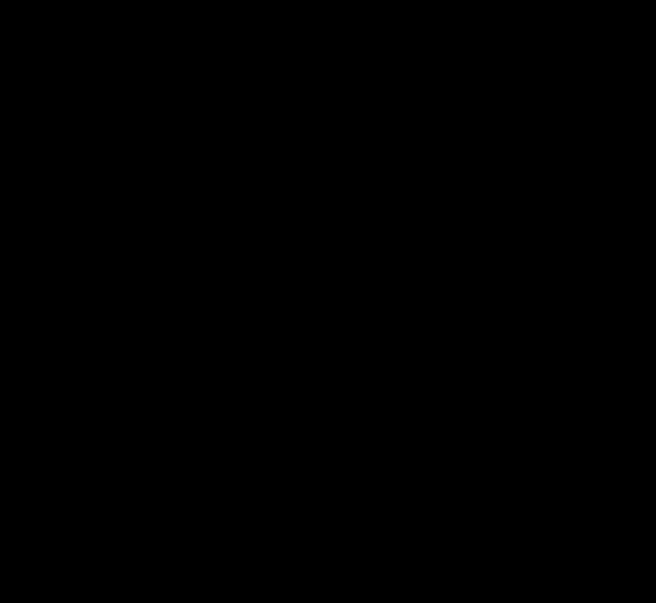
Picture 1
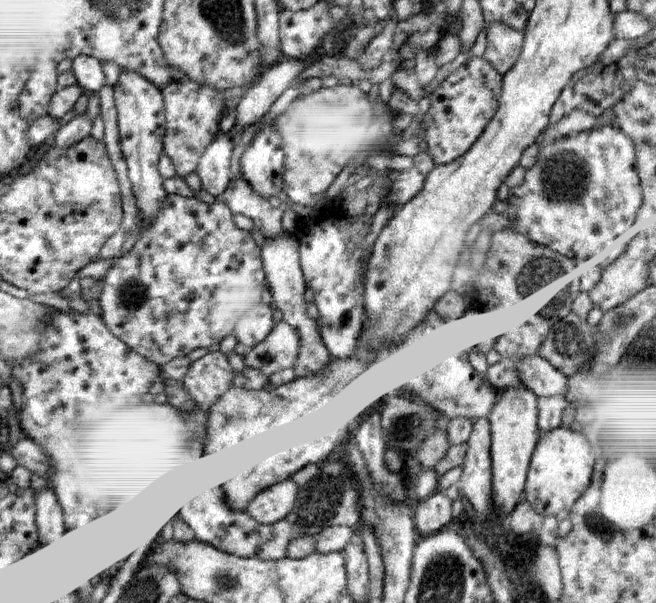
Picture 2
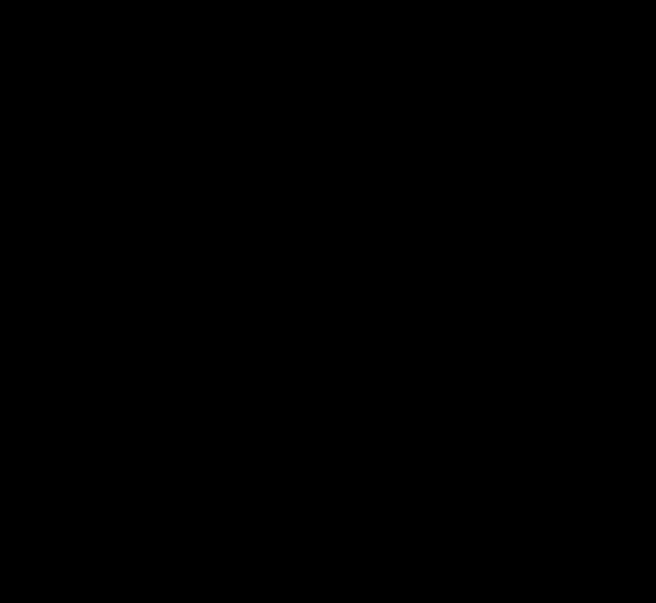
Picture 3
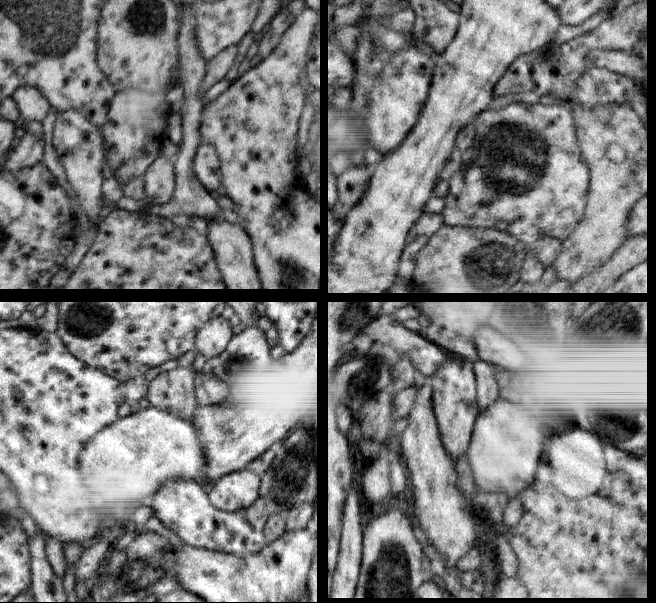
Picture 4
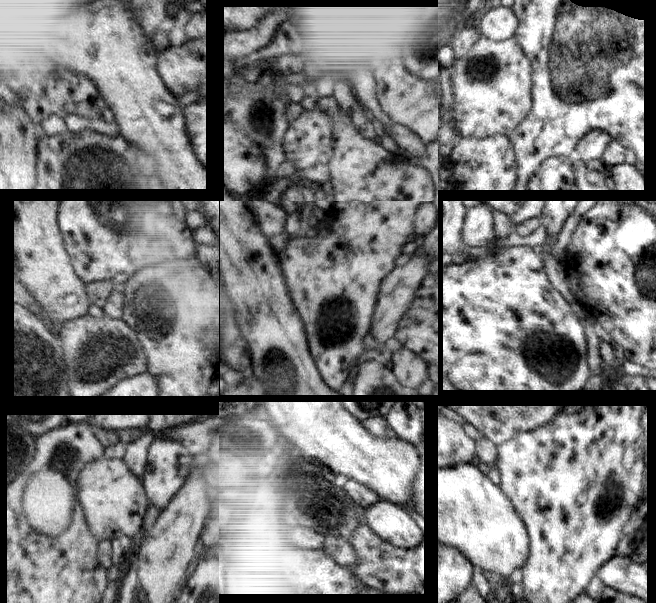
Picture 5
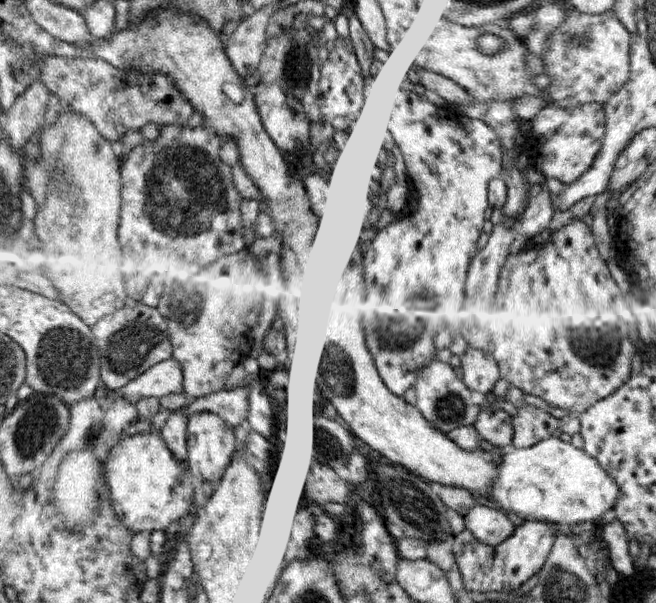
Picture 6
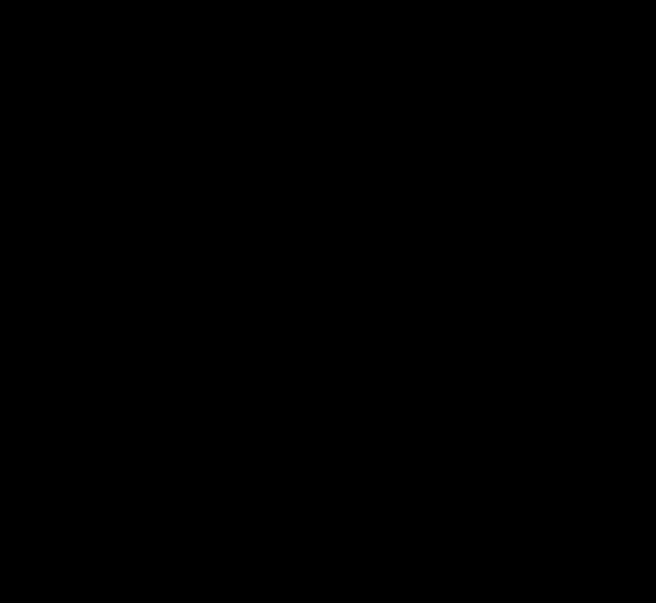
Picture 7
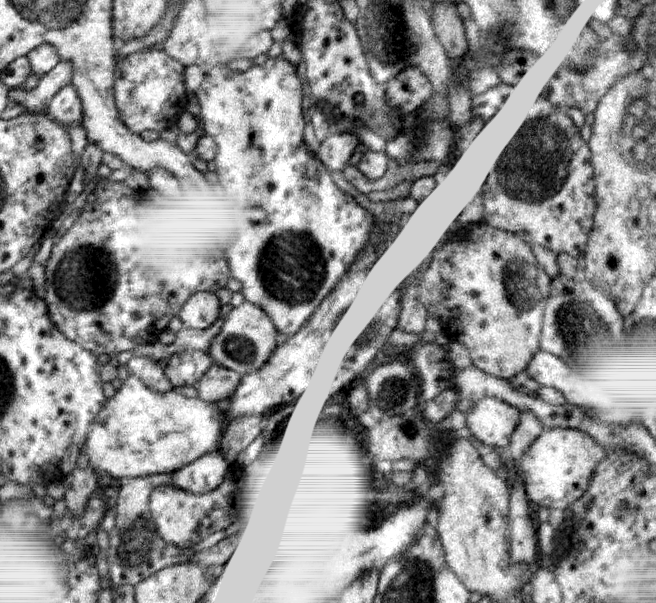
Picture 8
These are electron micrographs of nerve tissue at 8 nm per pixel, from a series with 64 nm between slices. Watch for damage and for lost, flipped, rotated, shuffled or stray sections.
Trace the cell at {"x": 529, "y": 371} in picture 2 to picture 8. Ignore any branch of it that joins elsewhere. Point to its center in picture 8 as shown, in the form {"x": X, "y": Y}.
{"x": 548, "y": 371}

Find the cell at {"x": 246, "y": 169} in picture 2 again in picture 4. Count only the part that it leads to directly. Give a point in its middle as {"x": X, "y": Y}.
{"x": 207, "y": 166}

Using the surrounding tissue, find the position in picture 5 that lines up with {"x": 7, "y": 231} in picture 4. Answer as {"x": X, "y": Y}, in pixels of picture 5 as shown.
{"x": 639, "y": 271}

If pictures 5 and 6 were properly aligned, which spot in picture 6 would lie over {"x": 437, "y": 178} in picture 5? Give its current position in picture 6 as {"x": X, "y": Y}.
{"x": 501, "y": 135}

